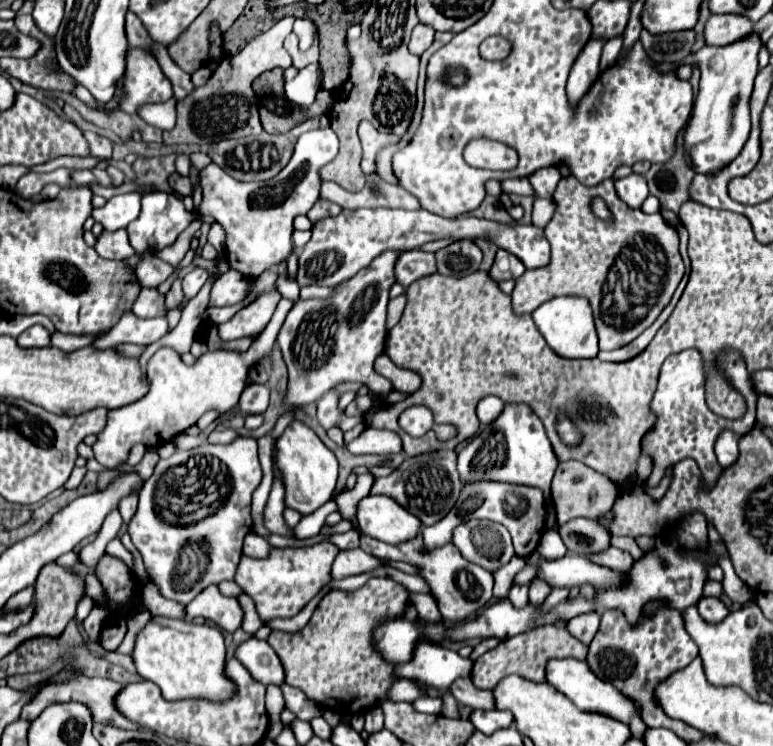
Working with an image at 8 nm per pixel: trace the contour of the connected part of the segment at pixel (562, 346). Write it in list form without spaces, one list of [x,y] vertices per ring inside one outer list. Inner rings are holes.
[[[560,296],[544,302],[532,312],[534,324],[542,332],[548,346],[562,358],[594,358],[598,354],[598,338],[592,320],[592,308],[586,298]]]

